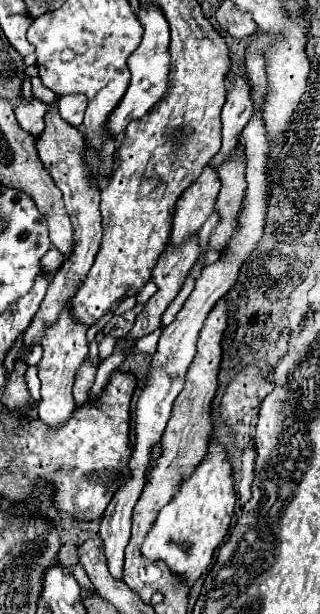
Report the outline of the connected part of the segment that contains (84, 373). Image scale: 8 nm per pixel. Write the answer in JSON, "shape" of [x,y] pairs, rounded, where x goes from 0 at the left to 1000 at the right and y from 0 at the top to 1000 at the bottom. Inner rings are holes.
{"shape":[[[269,581],[263,591],[250,594],[244,607],[238,607],[231,630],[225,630],[238,656],[263,656],[275,650],[275,637],[281,637],[288,624],[294,624],[294,614],[300,614],[300,594],[288,591],[281,581]]]}

